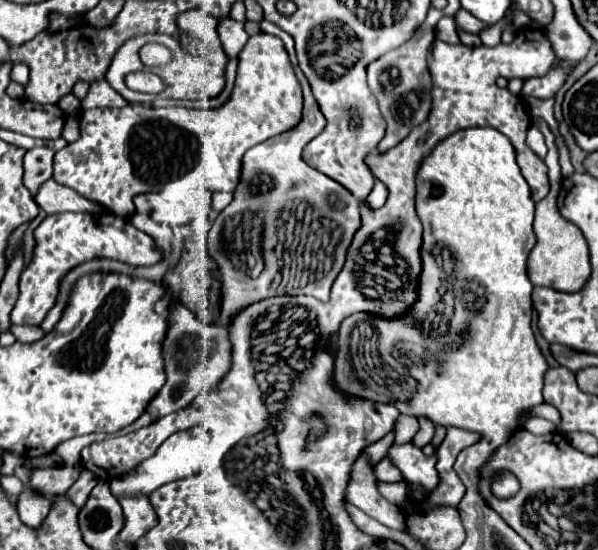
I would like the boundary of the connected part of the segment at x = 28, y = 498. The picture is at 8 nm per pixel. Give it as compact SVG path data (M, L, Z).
M25 489L19 497L17 503L17 511L19 511L19 519L27 525L27 527L38 528L45 519L47 511L49 511L49 501L35 495L33 491Z

